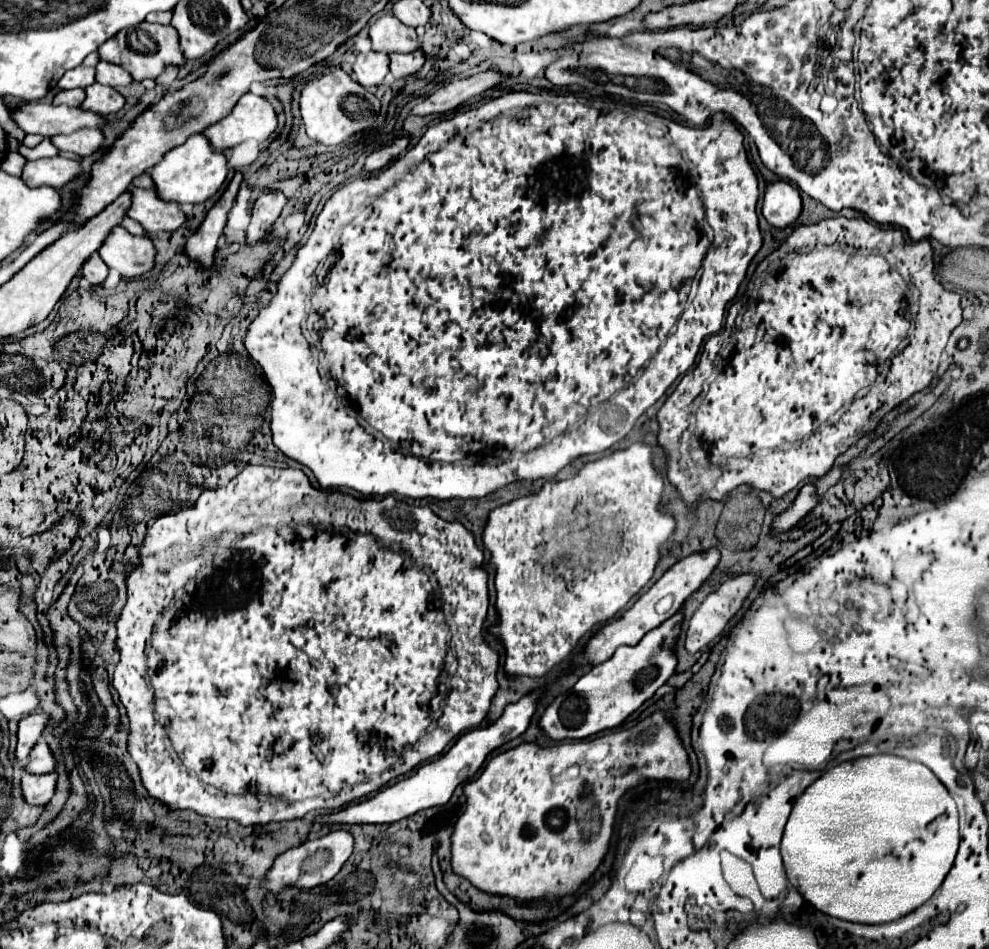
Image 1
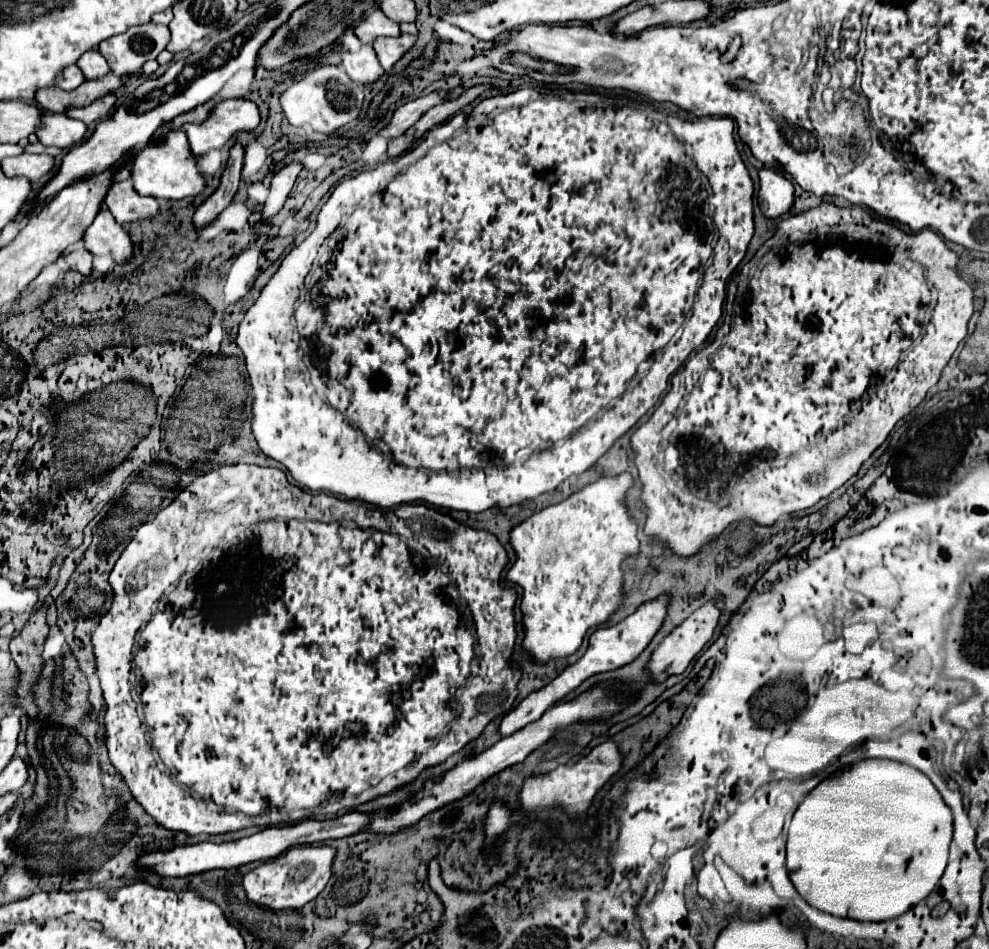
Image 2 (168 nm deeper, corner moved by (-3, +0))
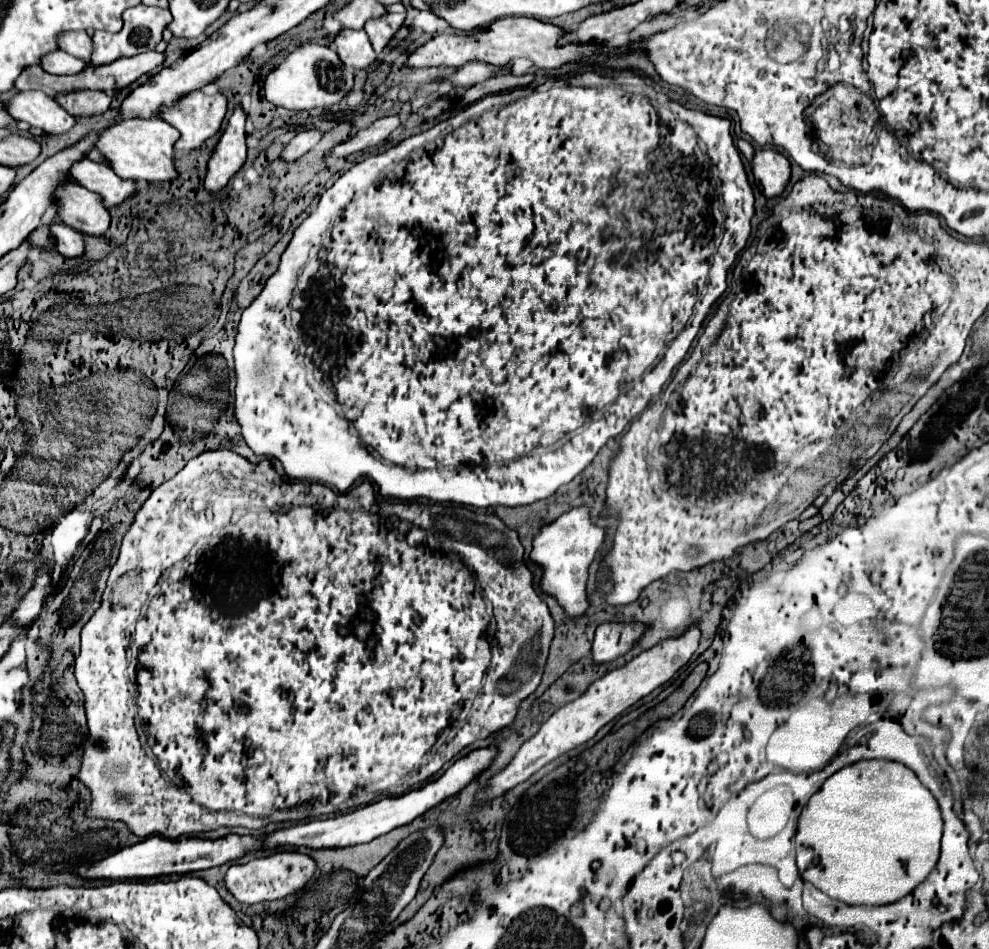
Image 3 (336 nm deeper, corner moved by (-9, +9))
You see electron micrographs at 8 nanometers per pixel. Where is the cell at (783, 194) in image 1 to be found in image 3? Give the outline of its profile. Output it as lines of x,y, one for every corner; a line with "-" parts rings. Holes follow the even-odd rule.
757,148
751,160
751,170
755,180
759,180
765,198
779,196
789,184
789,176
791,176
789,160
773,148
763,148
763,150

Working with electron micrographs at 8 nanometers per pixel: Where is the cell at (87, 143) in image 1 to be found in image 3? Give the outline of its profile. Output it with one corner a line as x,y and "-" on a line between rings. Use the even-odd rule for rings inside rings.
17,92
7,102
7,112
13,120
23,120
49,134
61,134
75,126
75,118
45,92

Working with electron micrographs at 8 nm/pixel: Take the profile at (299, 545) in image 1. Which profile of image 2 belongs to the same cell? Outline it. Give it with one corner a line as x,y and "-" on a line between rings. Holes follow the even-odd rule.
237,463
237,465
229,465
229,467
219,467
219,469
215,469
215,471
209,471
209,473
205,473
205,475
201,475
201,477
197,477
197,479
195,479
195,481
193,481
193,483
191,483
191,485
189,485
189,487
187,487
187,489
185,489
185,491
183,491
183,493
179,493
179,497
177,497
177,499
175,499
175,501
173,501
173,503
171,503
171,505
169,505
169,507
167,507
167,509
163,509
163,511
159,511
159,513
157,513
157,517
155,517
155,519
153,519
153,521
151,521
151,523
145,523
145,525
141,525
141,527
139,527
139,529
137,529
137,533
135,533
135,537
133,537
133,541
131,541
131,543
129,543
129,545
127,545
127,547
125,547
125,551
123,551
123,553
121,553
121,557
119,557
119,559
117,559
117,563
115,563
115,567
113,567
113,571
111,571
111,577
109,577
109,581
111,581
111,585
113,585
113,591
115,591
115,601
113,601
113,605
111,605
111,609
109,609
109,613
107,613
107,615
103,615
103,617
101,617
101,621
99,621
99,625
97,625
97,629
95,629
95,631
93,631
93,647
95,647
95,657
97,657
97,673
99,673
99,679
101,679
101,689
103,689
103,697
105,697
105,703
107,703
107,713
105,713
105,723
107,723
107,747
109,747
109,757
111,757
111,763
113,763
113,767
115,767
115,769
117,769
117,771
119,771
119,773
121,773
121,775
123,775
123,779
125,779
125,783
127,783
127,787
129,787
129,789
131,789
131,793
133,793
133,797
135,797
135,799
137,799
137,803
141,803
141,805
143,805
143,809
145,809
145,811
147,811
147,813
149,813
149,815
151,815
151,817
153,817
153,819
155,819
155,821
157,821
157,823
161,823
161,825
163,825
163,827
167,827
167,829
175,829
175,831
185,831
185,833
189,833
189,835
199,835
199,833
211,833
211,835
213,835
213,833
227,833
227,831
239,831
239,829
243,829
243,827
253,827
253,825
261,825
261,827
269,827
269,825
279,825
279,823
297,823
297,821
301,821
301,819
309,819
309,817
317,817
317,815
335,815
335,813
339,813
339,811
341,811
341,809
353,809
353,807
357,807
357,805
361,805
361,803
365,803
365,801
369,801
369,799
373,799
373,797
377,797
377,795
383,795
383,793
387,793
387,791
389,791
389,789
381,789
381,785
379,785
379,783
381,783
381,781
383,781
383,779
385,779
385,777
393,777
393,775
395,775
395,773
397,773
397,771
401,771
401,769
405,769
405,765
413,765
413,763
415,763
415,775
413,775
413,771
411,771
411,775
403,775
403,785
405,785
405,783
409,783
409,781
411,781
411,779
415,779
415,777
417,777
417,775
419,775
419,773
421,773
421,771
423,771
423,769
425,769
425,767
431,767
431,765
439,765
439,763
443,763
443,761
445,761
445,759
447,759
447,757
449,757
449,755
453,755
453,753
455,753
455,751
459,751
459,749
461,749
461,747
463,747
463,745
467,745
467,743
469,743
469,741
471,741
471,739
475,739
475,737
479,737
479,735
481,735
481,731
483,731
483,729
485,729
485,725
487,725
487,723
489,723
489,721
491,721
491,719
495,719
495,717
497,717
497,715
503,715
503,713
507,713
507,711
509,711
509,709
511,709
511,707
513,707
513,703
515,703
515,699
517,699
517,681
519,681
519,677
521,677
521,673
519,673
519,669
517,669
517,667
515,667
515,665
513,665
513,663
511,663
511,653
513,653
513,645
515,645
515,637
517,637
517,631
515,631
515,619
513,619
513,605
515,605
515,599
517,599
517,595
515,595
515,591
513,591
513,589
503,589
503,587
501,587
501,571
503,571
503,567
505,567
505,563
507,563
507,553
505,553
505,549
503,549
503,545
501,545
501,543
499,543
499,541
497,541
497,537
495,537
495,535
491,535
491,533
487,533
487,531
479,531
479,529
471,529
471,527
467,527
467,525
463,525
463,523
457,523
457,521
455,521
455,519
451,519
451,517
449,517
449,515
445,515
445,513
439,513
439,511
435,511
435,509
431,509
431,507
425,507
425,505
399,505
399,507
395,507
395,509
389,509
389,511
383,511
383,509
369,509
369,507
365,507
365,505
359,505
359,503
349,503
349,501
343,501
343,499
337,499
337,497
333,497
333,495
327,495
327,493
319,493
319,503
299,503
299,519
295,519
295,517
297,517
297,493
301,493
301,491
303,491
303,489
301,489
301,487
297,487
297,485
291,485
291,483
289,483
289,479
287,479
287,475
285,475
285,473
283,473
283,471
281,471
281,469
275,469
275,467
259,467
259,465
247,465
247,463
-
241,497
255,497
255,505
249,505
249,503
243,503
243,505
241,505
241,503
239,503
239,499
241,499
-
253,521
263,521
263,523
261,523
261,525
255,525
255,527
233,527
233,525
253,525
-
277,525
283,525
283,531
281,531
281,537
283,537
283,539
281,539
281,541
283,541
283,553
273,553
273,545
269,545
269,543
271,543
271,539
269,539
269,537
271,537
271,535
269,535
269,533
271,533
271,531
273,531
273,529
279,529
279,527
277,527

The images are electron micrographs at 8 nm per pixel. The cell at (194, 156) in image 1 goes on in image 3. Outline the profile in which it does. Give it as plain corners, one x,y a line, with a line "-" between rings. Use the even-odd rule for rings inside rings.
129,118
105,128
95,142
95,150
99,150
115,174
123,178
145,182
175,180
177,170
173,166
173,144
177,138
179,132
159,118

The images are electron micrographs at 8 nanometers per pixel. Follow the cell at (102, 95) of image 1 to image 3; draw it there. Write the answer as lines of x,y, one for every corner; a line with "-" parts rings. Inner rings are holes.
75,90
75,92
65,92
55,98
59,106
67,108
69,114
73,116
91,116
91,114
101,114
109,108
111,96
99,90

